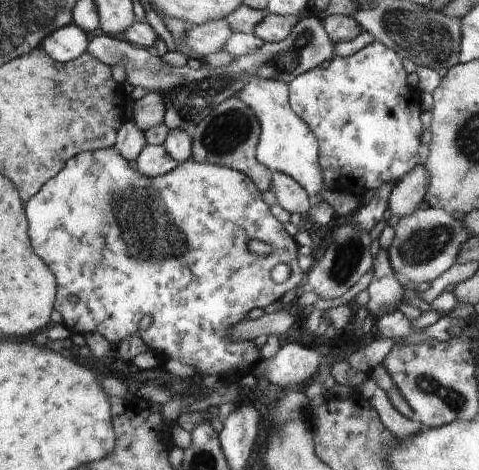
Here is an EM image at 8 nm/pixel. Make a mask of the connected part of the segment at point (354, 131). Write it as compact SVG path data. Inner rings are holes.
M374 41L351 56L332 58L326 69L315 67L289 83L292 111L304 120L318 140L322 191L339 189L339 185L346 184L346 187L353 185L358 194L368 194L385 184L394 182L396 185L411 169L422 164L419 157L423 133L420 122L422 95L417 89L410 89L406 81L408 75L402 66L402 58L382 42Z

